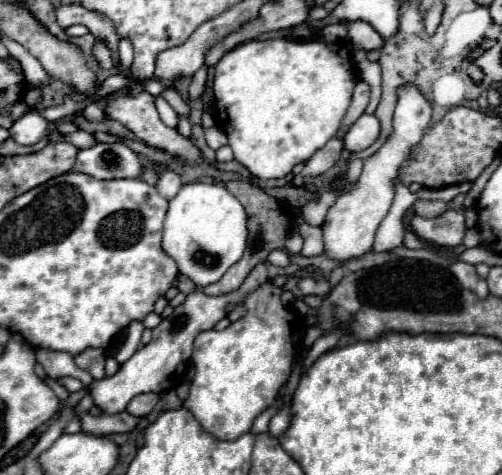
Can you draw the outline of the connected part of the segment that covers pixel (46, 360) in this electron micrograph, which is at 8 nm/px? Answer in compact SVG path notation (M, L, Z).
M37 347L35 353L37 353L37 361L43 365L43 369L45 369L45 373L47 373L49 377L55 379L55 377L69 375L69 377L79 379L79 381L85 385L85 389L89 389L93 377L91 377L87 371L79 369L69 353L51 351L51 349L43 349L43 347Z

